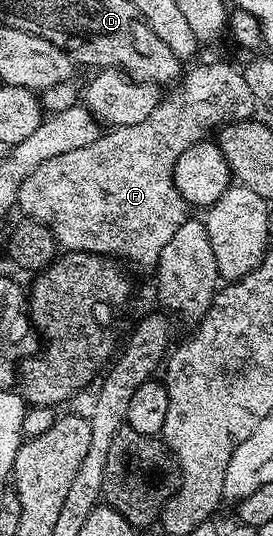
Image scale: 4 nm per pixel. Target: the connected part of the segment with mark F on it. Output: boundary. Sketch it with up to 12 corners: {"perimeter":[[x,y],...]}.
{"perimeter":[[198,64],[144,118],[40,163],[17,211],[59,249],[157,269],[180,154],[256,104]]}

